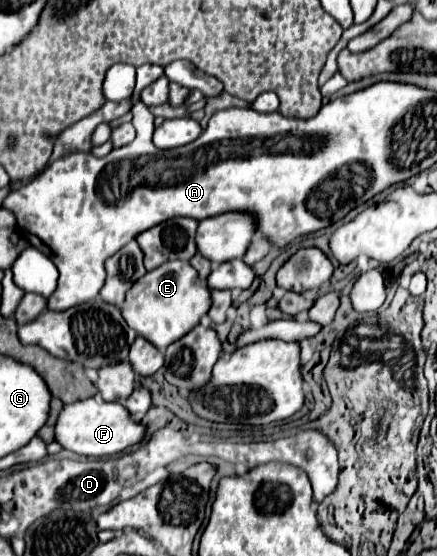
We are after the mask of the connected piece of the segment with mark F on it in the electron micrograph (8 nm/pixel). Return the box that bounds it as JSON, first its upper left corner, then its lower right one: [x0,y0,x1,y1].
[55,397,147,457]

